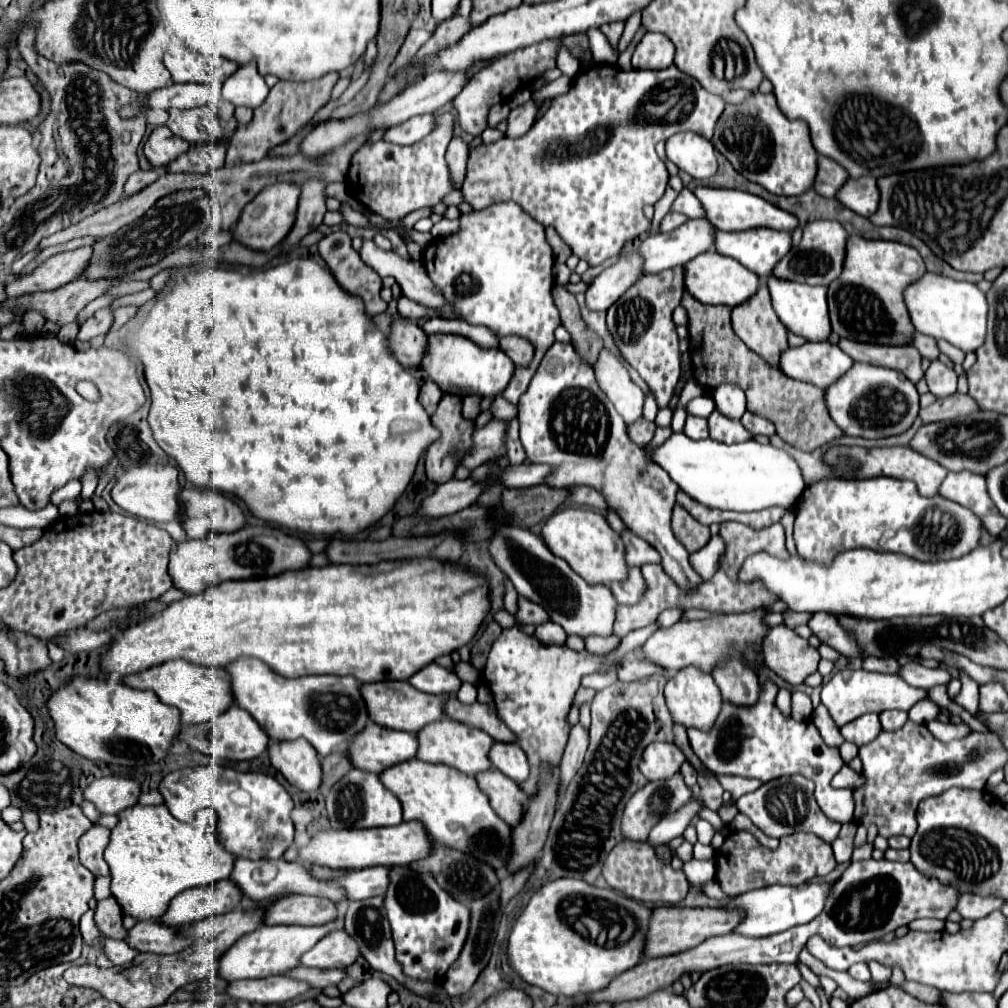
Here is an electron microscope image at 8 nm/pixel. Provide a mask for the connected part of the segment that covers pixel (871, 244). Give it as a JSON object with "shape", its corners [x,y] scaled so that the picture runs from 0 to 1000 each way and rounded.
{"shape":[[[841,234],[841,248],[837,254],[837,268],[833,276],[821,284],[821,308],[825,327],[843,337],[897,343],[905,341],[907,323],[895,298],[895,288],[915,276],[919,264],[911,248],[893,240],[859,238],[855,234]]]}

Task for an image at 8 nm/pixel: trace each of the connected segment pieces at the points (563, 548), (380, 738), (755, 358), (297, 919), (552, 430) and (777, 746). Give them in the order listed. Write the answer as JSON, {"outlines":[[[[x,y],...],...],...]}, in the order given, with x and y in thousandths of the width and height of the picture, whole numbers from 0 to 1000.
{"outlines":[[[[562,504],[544,514],[538,524],[538,534],[550,552],[556,552],[563,562],[575,569],[583,579],[605,581],[607,577],[619,577],[623,573],[623,562],[619,554],[619,538],[605,524],[601,514],[587,506]]],[[[365,716],[359,728],[353,728],[353,732],[345,734],[343,744],[345,754],[351,762],[377,768],[391,758],[411,752],[415,744],[415,734],[413,728],[401,728]]],[[[683,290],[677,294],[677,304],[683,310],[683,333],[685,333],[685,357],[688,377],[698,383],[698,387],[706,387],[718,379],[730,381],[738,387],[742,407],[762,415],[770,423],[770,431],[784,442],[792,446],[810,446],[827,435],[833,435],[837,429],[825,419],[819,401],[817,387],[782,375],[774,365],[762,363],[752,351],[746,351],[738,339],[728,331],[724,321],[724,306],[722,304],[700,304],[687,296]]],[[[290,887],[270,895],[264,901],[264,917],[300,917],[319,919],[333,911],[333,897],[325,891]]],[[[550,339],[540,351],[522,391],[518,391],[514,399],[514,419],[516,438],[524,456],[528,460],[544,460],[550,466],[542,476],[544,482],[589,484],[625,528],[655,548],[659,567],[675,583],[685,585],[696,577],[683,558],[685,550],[665,526],[673,482],[655,462],[639,454],[637,444],[623,435],[621,421],[593,385],[589,367],[577,359],[565,339]]],[[[760,677],[748,700],[730,702],[718,696],[716,706],[704,726],[694,726],[690,722],[683,724],[683,734],[688,748],[710,770],[722,768],[722,770],[752,772],[756,776],[762,776],[782,768],[796,768],[808,774],[810,778],[808,790],[815,806],[829,815],[835,815],[835,817],[843,815],[847,808],[845,784],[829,784],[823,780],[825,770],[837,760],[831,742],[817,738],[808,718],[788,716],[786,712],[778,712],[768,698],[770,687],[772,687],[770,679]]]]}

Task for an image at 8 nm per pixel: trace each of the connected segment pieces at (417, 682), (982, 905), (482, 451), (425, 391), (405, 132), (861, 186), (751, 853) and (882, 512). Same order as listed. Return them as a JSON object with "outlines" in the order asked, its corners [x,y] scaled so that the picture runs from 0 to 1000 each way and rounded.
{"outlines":[[[[431,657],[407,671],[405,677],[423,688],[452,688],[458,681],[450,663],[438,663]]],[[[954,887],[952,893],[950,893],[950,901],[948,903],[954,907],[954,911],[972,913],[972,911],[980,909],[982,905],[992,903],[994,897],[996,897],[996,893],[988,891],[988,889],[974,891],[974,889],[968,889],[968,887]]],[[[490,415],[480,425],[474,425],[470,429],[468,450],[464,454],[460,454],[460,462],[472,464],[472,462],[484,458],[484,454],[488,454],[488,450],[496,450],[496,454],[500,454],[500,427],[502,427],[502,423],[504,423],[504,417]]],[[[429,377],[419,379],[419,383],[417,383],[417,399],[419,399],[419,403],[421,403],[421,407],[425,411],[431,411],[431,407],[433,407],[438,393],[440,393],[440,389],[437,387],[437,383],[433,379],[429,379]]],[[[421,113],[421,115],[409,115],[403,121],[399,121],[397,125],[389,125],[383,131],[385,141],[389,143],[411,143],[417,137],[425,135],[431,129],[431,115],[429,113]]],[[[857,175],[857,177],[843,177],[841,181],[837,181],[835,188],[829,192],[829,196],[853,214],[863,215],[863,212],[869,210],[871,206],[871,185],[869,185],[869,177],[865,175]]],[[[726,825],[716,841],[708,847],[710,851],[710,871],[714,879],[718,877],[718,885],[722,889],[734,889],[738,885],[764,879],[764,877],[782,877],[792,879],[810,869],[819,869],[829,859],[825,839],[813,833],[808,827],[790,825],[786,829],[774,831],[774,839],[770,843],[758,841],[746,827]]],[[[819,474],[806,484],[800,484],[792,498],[792,512],[788,518],[788,538],[790,546],[796,554],[813,558],[817,562],[825,560],[829,548],[847,546],[847,544],[863,544],[869,548],[889,548],[903,554],[911,554],[911,558],[931,558],[931,556],[944,556],[960,550],[966,546],[974,532],[974,518],[972,514],[935,492],[917,494],[911,490],[909,480],[901,476],[889,474],[863,474],[863,476],[835,476],[835,474]]]]}

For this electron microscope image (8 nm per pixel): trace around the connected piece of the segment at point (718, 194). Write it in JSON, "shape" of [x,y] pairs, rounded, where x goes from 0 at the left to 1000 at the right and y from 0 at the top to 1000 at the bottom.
{"shape":[[[690,187],[688,194],[694,198],[700,216],[710,224],[710,228],[718,228],[718,230],[728,230],[728,228],[742,228],[742,226],[768,226],[768,228],[788,228],[792,224],[792,218],[774,208],[772,204],[760,200],[754,194],[742,192],[742,190],[734,190],[734,188],[716,188],[716,187]]]}

